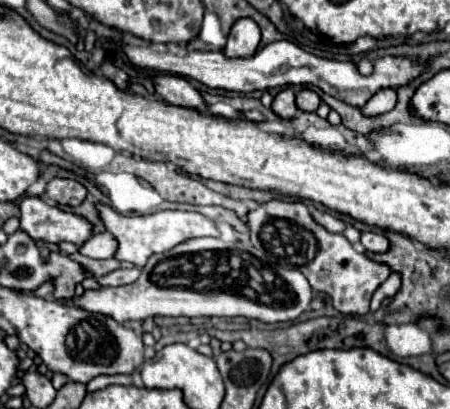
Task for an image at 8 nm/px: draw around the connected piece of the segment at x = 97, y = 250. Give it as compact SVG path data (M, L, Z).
M103 232L103 234L91 236L91 240L85 240L85 242L79 246L79 252L81 252L83 256L95 258L95 260L107 260L107 258L113 258L115 248L117 248L115 238L113 238L109 232Z

